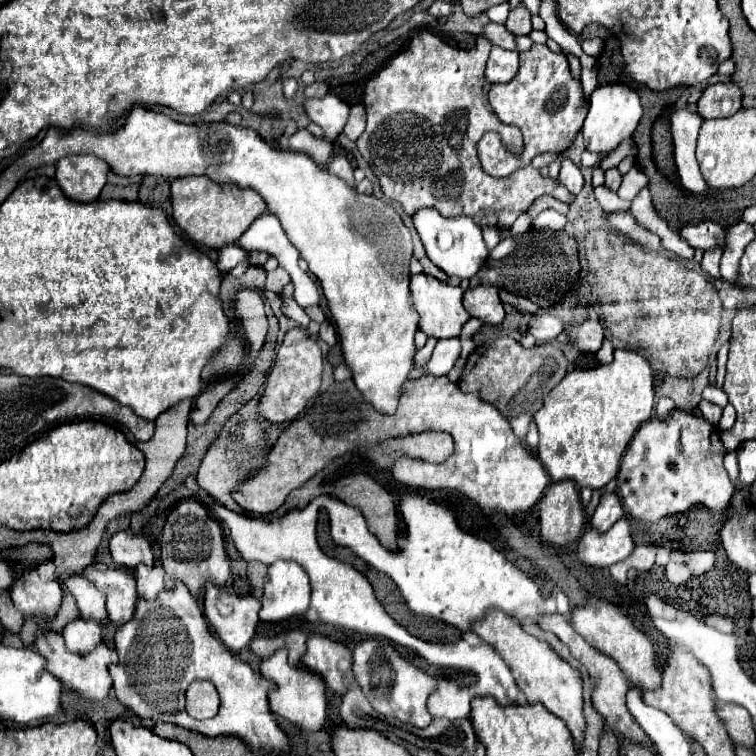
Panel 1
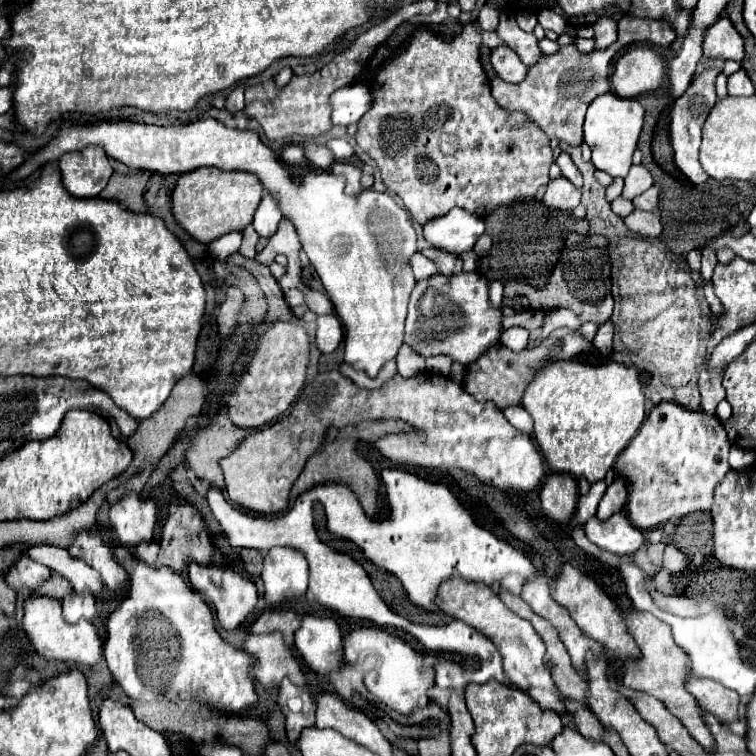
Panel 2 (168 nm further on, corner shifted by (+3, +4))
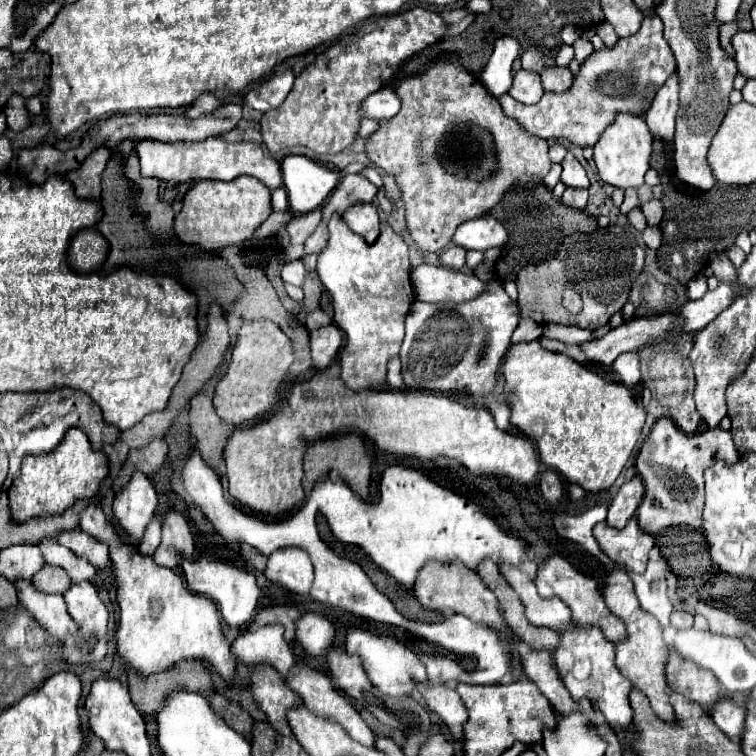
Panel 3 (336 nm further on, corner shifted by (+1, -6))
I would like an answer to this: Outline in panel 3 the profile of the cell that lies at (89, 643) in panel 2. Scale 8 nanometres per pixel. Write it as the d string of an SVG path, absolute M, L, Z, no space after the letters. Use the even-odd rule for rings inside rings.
M16 583L18 599L22 607L34 617L34 621L58 643L64 643L68 635L78 633L78 625L66 611L62 595L44 595L38 593L32 583Z

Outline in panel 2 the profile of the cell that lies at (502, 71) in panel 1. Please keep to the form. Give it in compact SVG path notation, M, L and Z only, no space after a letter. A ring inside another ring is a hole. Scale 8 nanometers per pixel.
M498 47L492 51L492 67L500 79L506 83L522 83L526 79L526 65L510 47Z

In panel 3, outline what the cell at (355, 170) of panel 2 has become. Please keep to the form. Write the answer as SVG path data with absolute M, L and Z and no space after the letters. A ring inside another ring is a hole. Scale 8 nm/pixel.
M354 203L354 205L350 205L344 211L342 217L346 219L348 227L354 233L362 235L368 243L374 243L376 241L380 217L378 217L378 211L376 211L376 207L372 203Z

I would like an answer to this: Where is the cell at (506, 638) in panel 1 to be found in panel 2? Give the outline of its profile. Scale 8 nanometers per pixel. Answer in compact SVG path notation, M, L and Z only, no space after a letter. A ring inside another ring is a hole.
M450 577L450 581L444 581L438 587L436 601L444 613L448 613L456 619L462 619L464 623L482 631L494 643L494 647L498 647L502 661L504 661L504 673L512 685L516 685L518 689L528 693L542 709L552 709L556 713L564 713L564 703L560 701L558 689L550 675L550 669L544 663L544 653L546 653L544 643L540 641L540 637L534 631L534 627L530 625L530 621L526 621L526 619L518 617L514 611L506 609L506 605L500 601L498 593L492 587L474 583L474 581L462 581L462 577Z

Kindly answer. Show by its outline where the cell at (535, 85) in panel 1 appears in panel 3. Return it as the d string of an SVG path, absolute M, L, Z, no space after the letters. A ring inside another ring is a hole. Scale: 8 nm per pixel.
M658 15L644 17L638 33L620 39L612 49L594 51L582 65L568 91L552 93L546 91L536 105L524 105L510 95L500 95L498 101L504 113L518 123L522 123L530 133L550 139L564 137L580 149L594 147L600 133L612 123L616 113L630 111L642 113L650 107L654 93L664 85L664 81L676 71L676 59L662 35L662 19ZM630 77L630 79L628 79ZM630 83L630 95L628 95ZM558 113L558 117L556 117Z

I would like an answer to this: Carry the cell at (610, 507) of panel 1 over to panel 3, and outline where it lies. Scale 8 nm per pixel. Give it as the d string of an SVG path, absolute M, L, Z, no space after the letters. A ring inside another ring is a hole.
M636 475L632 481L626 481L620 491L616 493L610 509L608 509L608 517L606 517L606 523L610 527L624 527L626 521L634 515L636 507L640 505L642 501L642 495L644 495L644 485L640 481L640 477Z

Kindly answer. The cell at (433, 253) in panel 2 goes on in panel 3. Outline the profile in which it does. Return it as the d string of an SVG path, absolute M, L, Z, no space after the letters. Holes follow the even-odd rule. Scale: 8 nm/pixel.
M448 247L440 253L440 263L444 267L450 267L450 269L462 269L464 267L464 261L466 261L466 251L462 251L462 247Z

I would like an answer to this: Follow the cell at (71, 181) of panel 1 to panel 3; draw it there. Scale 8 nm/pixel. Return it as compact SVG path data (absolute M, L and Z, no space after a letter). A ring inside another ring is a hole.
M106 147L94 149L78 169L68 173L70 183L74 185L74 191L82 199L100 199L100 179L106 169L106 163L110 159L110 151Z

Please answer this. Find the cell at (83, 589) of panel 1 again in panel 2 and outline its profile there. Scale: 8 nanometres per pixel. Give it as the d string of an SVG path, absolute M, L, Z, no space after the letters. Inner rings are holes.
M36 545L36 547L28 549L28 555L34 561L40 561L46 567L50 567L54 573L66 577L72 583L76 593L90 591L90 593L98 595L102 591L102 577L96 573L96 569L86 565L86 561L82 561L82 559L74 559L62 547Z

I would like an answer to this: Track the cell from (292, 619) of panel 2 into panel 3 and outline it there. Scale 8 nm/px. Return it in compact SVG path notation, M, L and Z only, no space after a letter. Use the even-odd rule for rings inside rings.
M270 607L262 613L256 615L256 619L252 621L250 629L258 629L262 625L268 625L268 623L280 623L284 625L284 639L286 641L292 641L294 639L294 623L302 617L302 613L294 607Z

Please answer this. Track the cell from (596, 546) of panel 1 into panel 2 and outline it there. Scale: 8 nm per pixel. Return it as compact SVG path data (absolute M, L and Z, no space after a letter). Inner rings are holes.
M624 511L614 513L606 521L598 521L598 517L590 517L590 521L586 521L584 525L584 531L592 543L616 555L632 555L646 541L644 533L630 523Z

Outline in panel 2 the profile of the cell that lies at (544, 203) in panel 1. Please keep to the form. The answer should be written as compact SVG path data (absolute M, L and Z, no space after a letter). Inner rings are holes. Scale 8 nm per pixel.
M558 177L558 179L554 179L554 181L548 183L546 195L544 195L544 203L548 207L552 207L552 209L572 211L574 207L580 205L580 197L582 197L580 187L572 185L564 177Z

